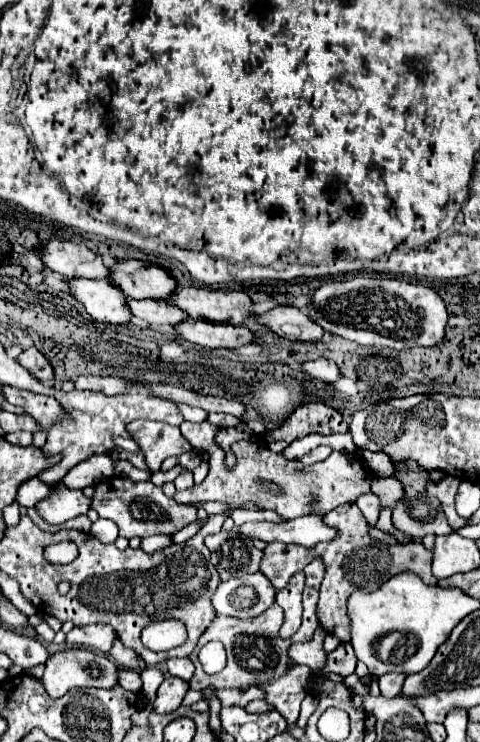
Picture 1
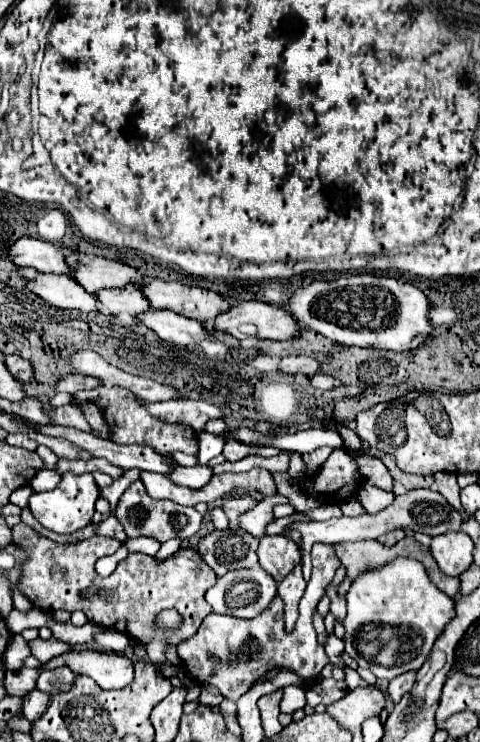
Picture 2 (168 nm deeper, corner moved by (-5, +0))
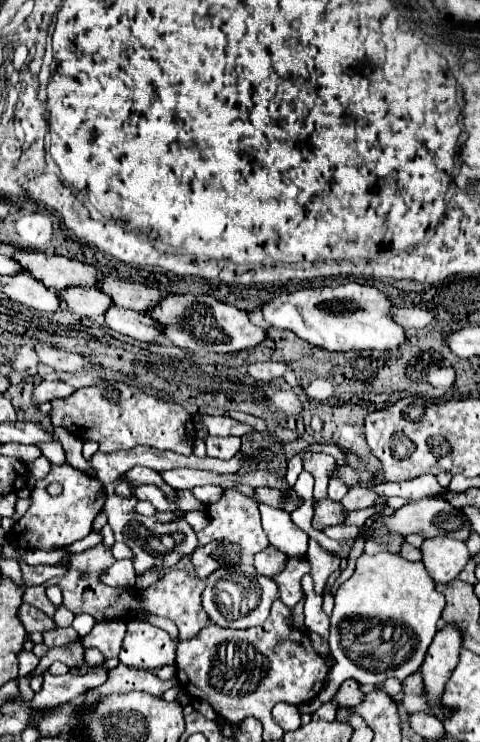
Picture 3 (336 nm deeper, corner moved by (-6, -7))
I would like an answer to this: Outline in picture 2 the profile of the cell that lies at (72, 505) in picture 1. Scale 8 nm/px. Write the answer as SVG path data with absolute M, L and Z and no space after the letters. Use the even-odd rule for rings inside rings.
M64 473L62 481L56 489L46 491L46 493L34 493L30 497L30 511L34 513L34 517L50 531L54 533L74 533L76 529L86 527L88 523L92 523L92 515L94 515L94 503L98 499L98 487L96 481L90 473L86 475L72 475L72 473ZM86 499L86 501L84 501ZM86 505L86 511L84 511Z

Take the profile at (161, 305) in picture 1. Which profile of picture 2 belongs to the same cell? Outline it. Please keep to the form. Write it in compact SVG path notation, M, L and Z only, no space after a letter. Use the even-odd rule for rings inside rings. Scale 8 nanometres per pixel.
M134 287L128 289L102 289L98 291L98 310L104 315L112 315L112 313L130 313L130 315L138 315L142 313L142 309L152 309L150 303L146 301L142 291L136 291ZM104 305L104 306L103 306ZM106 308L110 309L110 311Z

